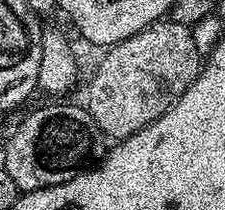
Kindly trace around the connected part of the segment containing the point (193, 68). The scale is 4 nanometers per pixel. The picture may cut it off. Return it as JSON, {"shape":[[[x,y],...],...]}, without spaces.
{"shape":[[[170,20],[154,22],[110,47],[87,86],[85,109],[96,131],[110,140],[133,136],[157,120],[193,84],[201,69],[201,54],[192,27]]]}

